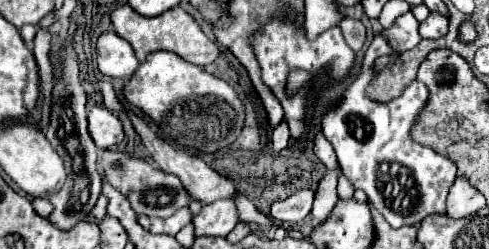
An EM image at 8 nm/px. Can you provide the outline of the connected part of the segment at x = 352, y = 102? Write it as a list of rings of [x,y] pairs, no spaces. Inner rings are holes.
[[[376,35],[368,47],[362,61],[362,73],[346,91],[344,101],[336,109],[330,109],[322,119],[322,133],[332,143],[336,157],[340,159],[338,163],[342,167],[342,173],[352,183],[352,187],[362,189],[368,195],[368,203],[374,205],[376,211],[380,211],[394,229],[398,229],[404,225],[420,225],[426,215],[446,215],[446,195],[450,191],[450,183],[456,179],[456,165],[448,157],[438,155],[434,149],[418,145],[408,137],[414,117],[420,113],[428,99],[428,89],[424,83],[412,81],[398,99],[392,99],[388,103],[370,101],[366,97],[366,87],[376,79],[374,61],[378,55],[394,55],[394,51],[380,35]],[[392,167],[406,169],[414,177],[414,183],[420,191],[420,197],[410,215],[394,211],[396,195],[390,181]]]

